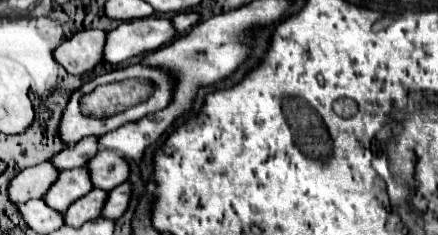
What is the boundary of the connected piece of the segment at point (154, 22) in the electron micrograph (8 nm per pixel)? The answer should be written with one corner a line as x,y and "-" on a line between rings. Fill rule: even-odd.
140,18
108,32
104,62
122,64
146,52
154,52
178,36
170,18

